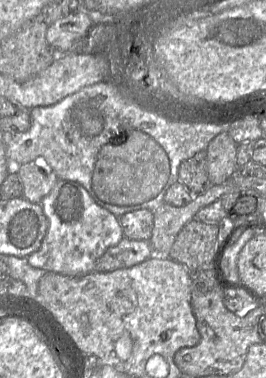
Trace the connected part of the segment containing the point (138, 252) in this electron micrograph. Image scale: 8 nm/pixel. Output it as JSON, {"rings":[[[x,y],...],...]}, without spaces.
{"rings":[[[124,237],[96,261],[94,271],[110,272],[129,268],[149,259],[153,254],[153,248],[148,240],[131,240]]]}

